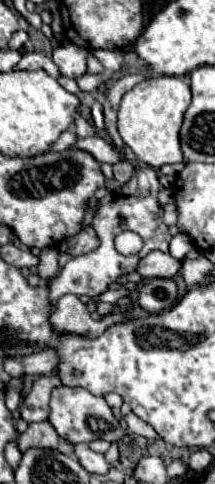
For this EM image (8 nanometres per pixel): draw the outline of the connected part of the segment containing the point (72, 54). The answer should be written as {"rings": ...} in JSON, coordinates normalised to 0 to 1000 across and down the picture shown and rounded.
{"rings":[[[353,91],[279,95],[251,103],[242,116],[260,136],[279,140],[279,153],[307,161],[372,161],[381,153],[400,153],[400,120],[409,120],[409,103]]]}

